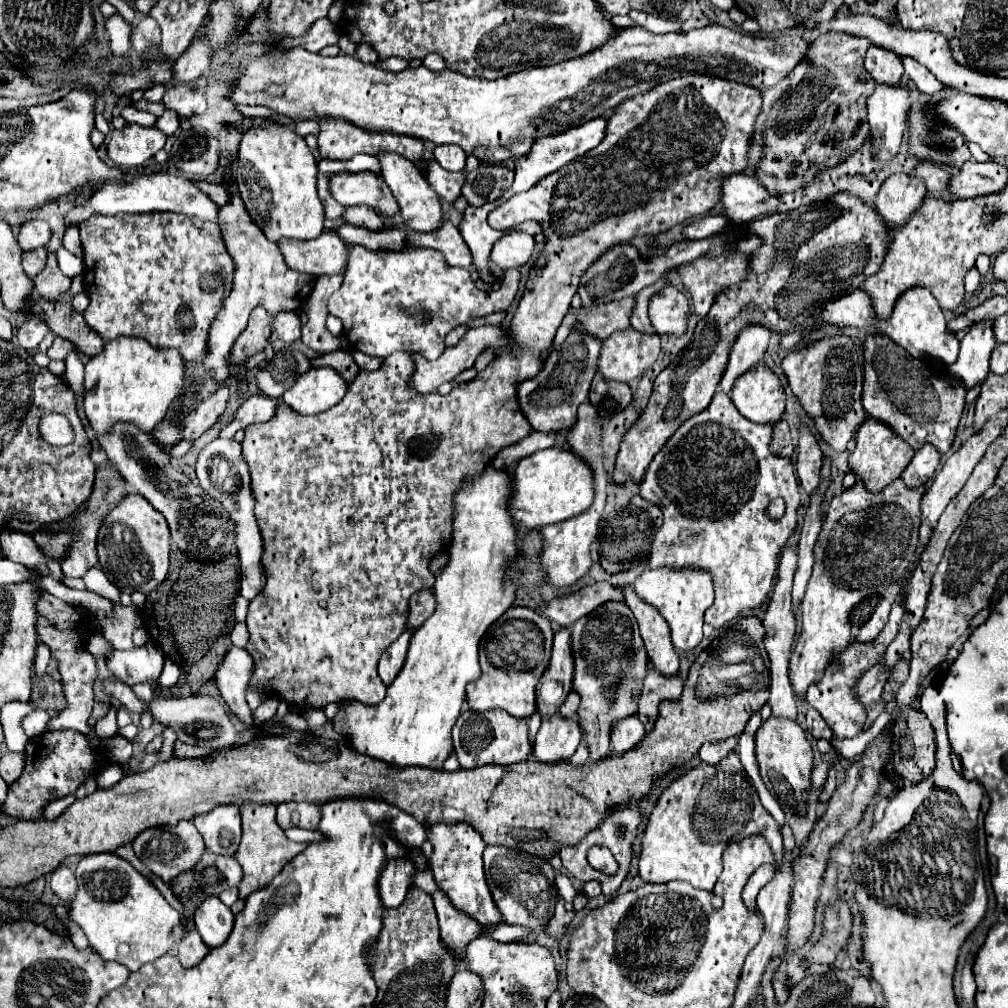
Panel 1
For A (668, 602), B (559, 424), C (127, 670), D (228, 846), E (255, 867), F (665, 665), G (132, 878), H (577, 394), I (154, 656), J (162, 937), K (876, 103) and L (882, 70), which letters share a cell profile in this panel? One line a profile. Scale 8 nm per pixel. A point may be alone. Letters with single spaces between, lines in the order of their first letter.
A
B H
C I
D
E
F
G J
K
L

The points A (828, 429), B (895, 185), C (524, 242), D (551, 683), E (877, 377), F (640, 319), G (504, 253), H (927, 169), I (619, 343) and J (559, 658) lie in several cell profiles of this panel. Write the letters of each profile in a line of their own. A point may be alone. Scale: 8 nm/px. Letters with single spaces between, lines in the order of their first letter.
A
B
C G
D J
E
F
H
I

